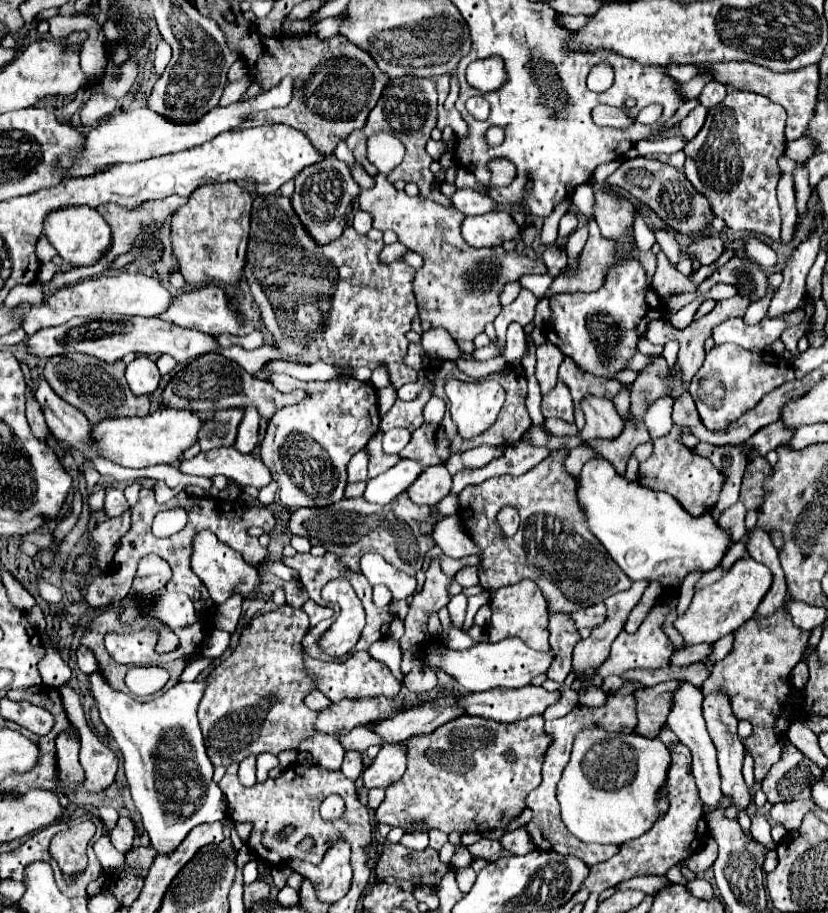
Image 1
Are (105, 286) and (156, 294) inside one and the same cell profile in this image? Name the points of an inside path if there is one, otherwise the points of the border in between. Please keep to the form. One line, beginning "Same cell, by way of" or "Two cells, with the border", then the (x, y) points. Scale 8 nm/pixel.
Same cell, by way of (131, 290)

